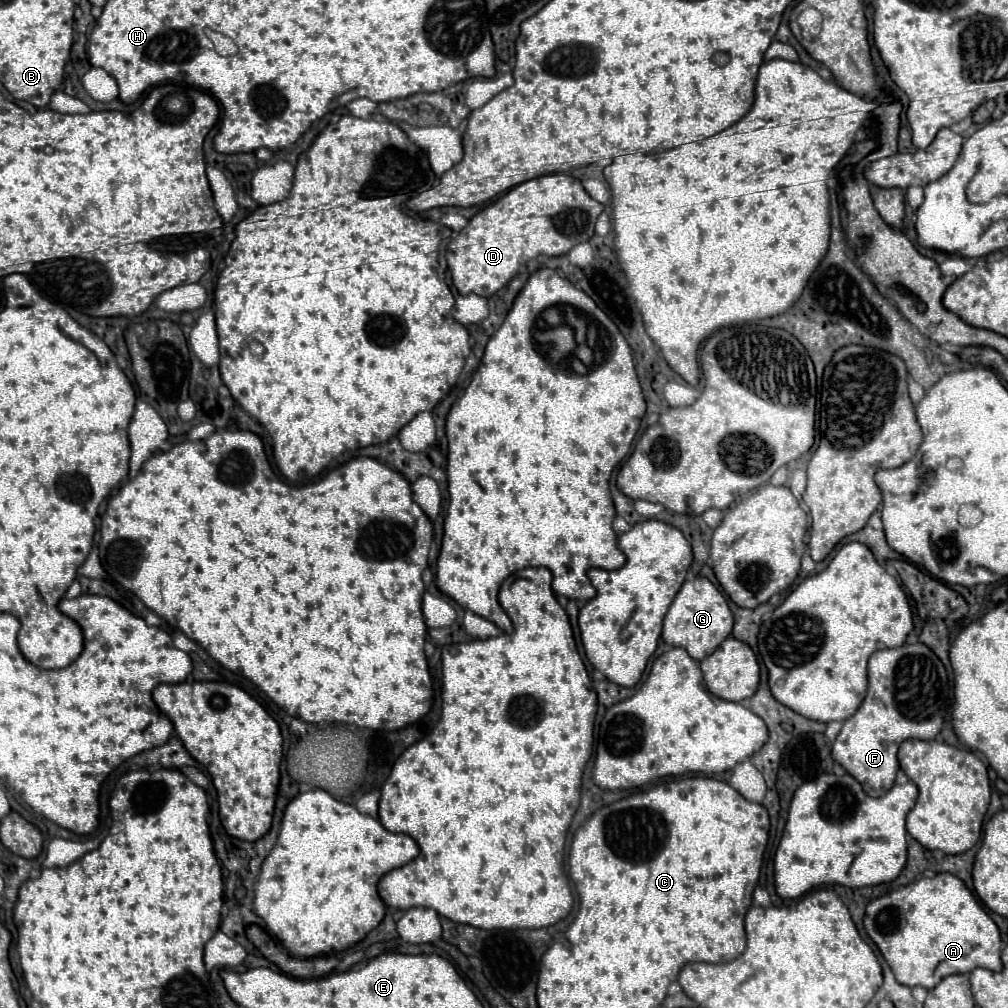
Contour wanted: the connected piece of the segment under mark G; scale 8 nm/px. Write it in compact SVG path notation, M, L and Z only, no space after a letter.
M696 577L692 581L686 581L682 589L676 593L662 627L662 639L672 647L684 647L690 657L696 661L702 661L714 649L732 633L734 617L728 607L728 601L724 595L710 583L706 577Z

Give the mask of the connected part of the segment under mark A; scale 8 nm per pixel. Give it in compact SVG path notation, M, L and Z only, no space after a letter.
M950 873L922 877L890 895L870 901L864 915L864 929L878 945L896 981L906 987L922 985L934 989L944 977L968 973L974 967L1002 969L1002 939L996 923L966 885Z

